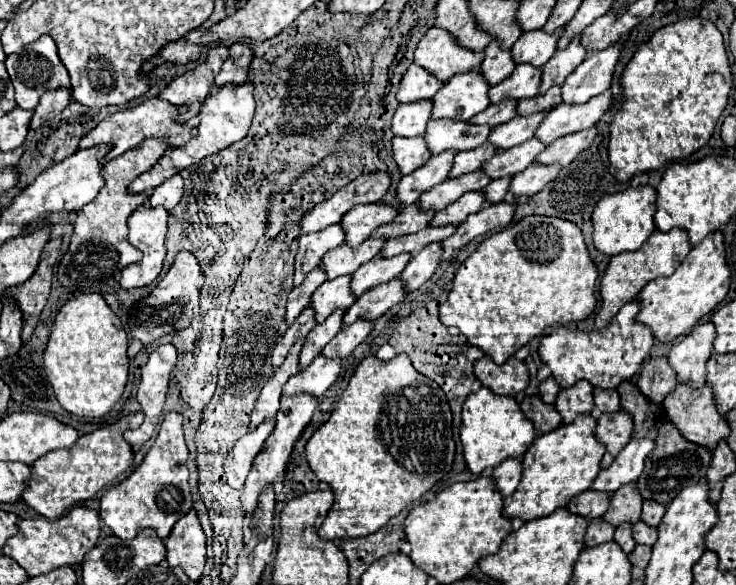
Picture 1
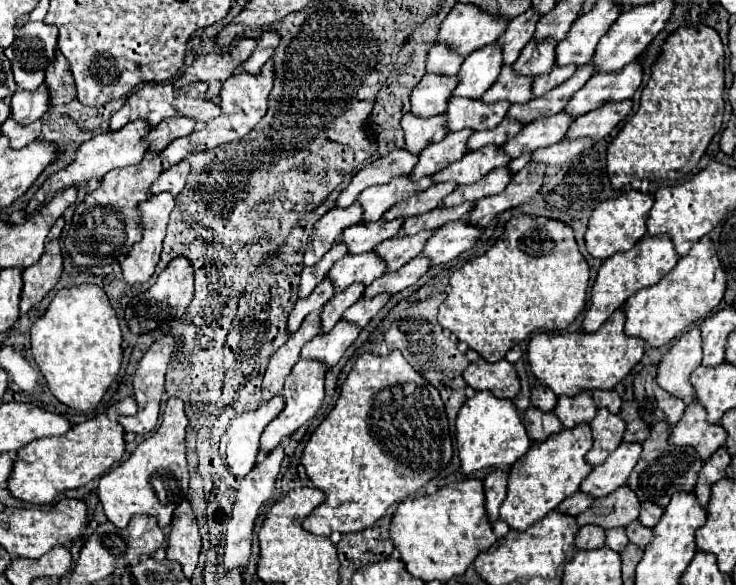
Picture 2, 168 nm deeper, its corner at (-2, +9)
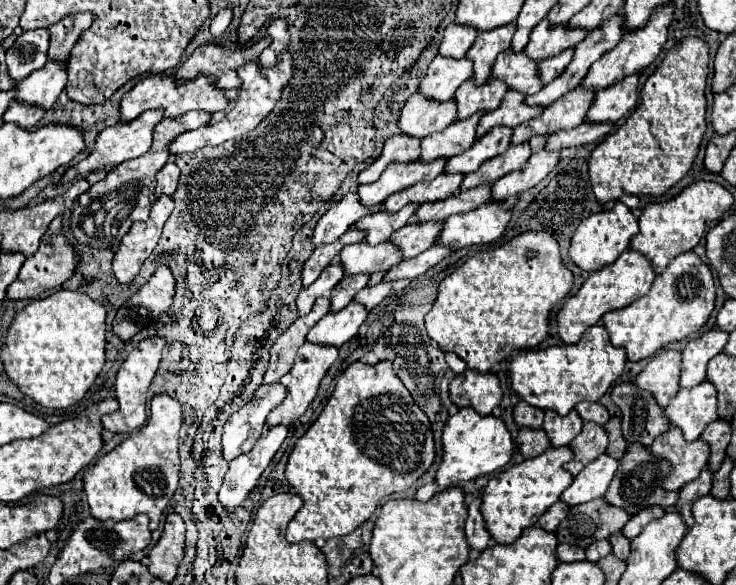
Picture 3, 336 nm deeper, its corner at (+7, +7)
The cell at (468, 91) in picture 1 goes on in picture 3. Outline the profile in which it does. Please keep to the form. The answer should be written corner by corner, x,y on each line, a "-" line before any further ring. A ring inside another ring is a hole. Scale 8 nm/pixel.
504,24
504,28
494,28
492,32
478,34
476,42
466,54
474,62
472,78
476,84
484,84
488,80
496,56
510,46
514,32
516,32
516,24

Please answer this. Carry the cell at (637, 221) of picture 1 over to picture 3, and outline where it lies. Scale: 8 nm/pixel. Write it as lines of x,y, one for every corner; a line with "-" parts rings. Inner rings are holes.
616,202
614,208
592,214
580,222
580,226
576,228
576,232
572,236
572,244
568,250
570,260
586,272
602,270
604,266
612,264
628,248
630,238
636,234
638,234
638,220
634,218
634,214
630,212
628,206
624,206
622,202

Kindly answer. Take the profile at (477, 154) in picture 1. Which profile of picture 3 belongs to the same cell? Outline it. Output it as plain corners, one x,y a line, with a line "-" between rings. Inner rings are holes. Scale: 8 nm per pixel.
508,90
504,100
500,102
500,106
488,114
484,114
478,122
478,130
476,136
484,136
488,130
492,130
494,126
508,126
508,128
516,128
518,124
522,124
524,120
530,120
532,116
538,116
544,108
536,108
536,106
528,106
524,104
524,96
520,96
520,92
512,92

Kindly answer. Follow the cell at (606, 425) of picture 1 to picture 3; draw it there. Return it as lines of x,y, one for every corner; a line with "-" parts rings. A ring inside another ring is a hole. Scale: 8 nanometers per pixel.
586,422
582,432
570,442
570,448
574,452
574,460
568,462
564,468
576,476
586,464
590,464
592,460
596,460
600,454
606,452
608,446
608,436
604,432
602,426

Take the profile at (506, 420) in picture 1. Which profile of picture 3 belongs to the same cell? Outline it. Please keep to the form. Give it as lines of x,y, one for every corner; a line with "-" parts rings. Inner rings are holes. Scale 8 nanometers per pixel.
460,408
444,424
442,432
442,462
436,472
436,492
442,492
458,482
476,480
504,468
512,458
514,442
504,422
496,416
480,416
472,408

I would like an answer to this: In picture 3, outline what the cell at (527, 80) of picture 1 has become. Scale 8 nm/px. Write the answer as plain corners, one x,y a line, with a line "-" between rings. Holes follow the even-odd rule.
544,18
530,34
530,42
524,48
524,52
540,62
544,58
556,56
558,52
566,50
566,48
574,48
578,42
582,42
586,38
588,32
584,32
584,28
568,28
568,24
548,24
548,20

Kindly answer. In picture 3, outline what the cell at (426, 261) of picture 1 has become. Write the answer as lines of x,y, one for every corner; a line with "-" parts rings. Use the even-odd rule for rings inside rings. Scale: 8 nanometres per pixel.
486,202
472,212
460,216
450,216
444,222
444,230
436,244
448,246
450,250
460,250
474,244
484,244
496,240
508,226
512,208
502,208
500,204

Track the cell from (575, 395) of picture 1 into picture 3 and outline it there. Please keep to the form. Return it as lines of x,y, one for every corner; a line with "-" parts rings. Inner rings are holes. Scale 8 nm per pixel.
572,410
566,416
558,416
556,412
546,412
544,416
544,432
548,434
548,440
554,448
568,446
582,430
582,420
580,416

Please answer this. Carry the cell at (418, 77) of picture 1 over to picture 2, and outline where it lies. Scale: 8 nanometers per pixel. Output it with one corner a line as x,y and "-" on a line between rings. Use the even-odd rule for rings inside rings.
433,44
429,54
427,54
427,62
425,62
425,72
427,74
445,74
445,76
455,76
457,70
461,68
461,58
453,52
447,50
445,44

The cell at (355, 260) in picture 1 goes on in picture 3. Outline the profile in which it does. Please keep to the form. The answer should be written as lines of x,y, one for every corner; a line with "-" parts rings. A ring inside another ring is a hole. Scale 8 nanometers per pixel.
408,204
396,214
388,214
384,210
382,212
372,212
372,214
364,216
362,220
358,220
354,224
354,228
364,230
366,232
366,242
374,246
374,244
386,242
392,236
392,232
406,226
412,220
416,208
418,208
418,204

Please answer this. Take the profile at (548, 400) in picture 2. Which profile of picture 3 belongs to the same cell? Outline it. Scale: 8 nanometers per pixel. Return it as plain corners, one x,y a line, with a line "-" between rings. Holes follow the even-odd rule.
520,402
514,408
514,422
518,428
542,428
544,412
540,408
532,408
526,402

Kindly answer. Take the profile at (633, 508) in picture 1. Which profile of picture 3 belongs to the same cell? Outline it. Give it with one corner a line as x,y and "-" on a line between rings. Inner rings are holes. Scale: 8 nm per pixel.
596,498
592,502
572,506
568,516
560,522
556,538
558,542
588,548
594,540
604,540
622,530
628,518
628,512
622,508
610,506
604,498

